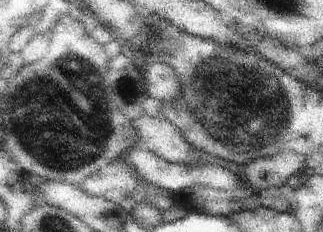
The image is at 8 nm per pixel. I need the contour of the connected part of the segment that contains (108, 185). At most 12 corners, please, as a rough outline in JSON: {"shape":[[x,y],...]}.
{"shape":[[124,157],[114,159],[80,185],[84,193],[120,205],[140,181]]}

